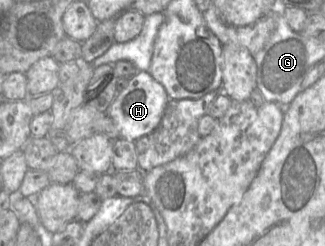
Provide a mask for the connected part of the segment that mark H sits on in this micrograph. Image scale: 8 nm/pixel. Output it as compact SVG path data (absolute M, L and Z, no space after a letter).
M139 71L116 95L106 114L117 127L120 138L135 142L157 128L169 101L165 88L148 71Z

